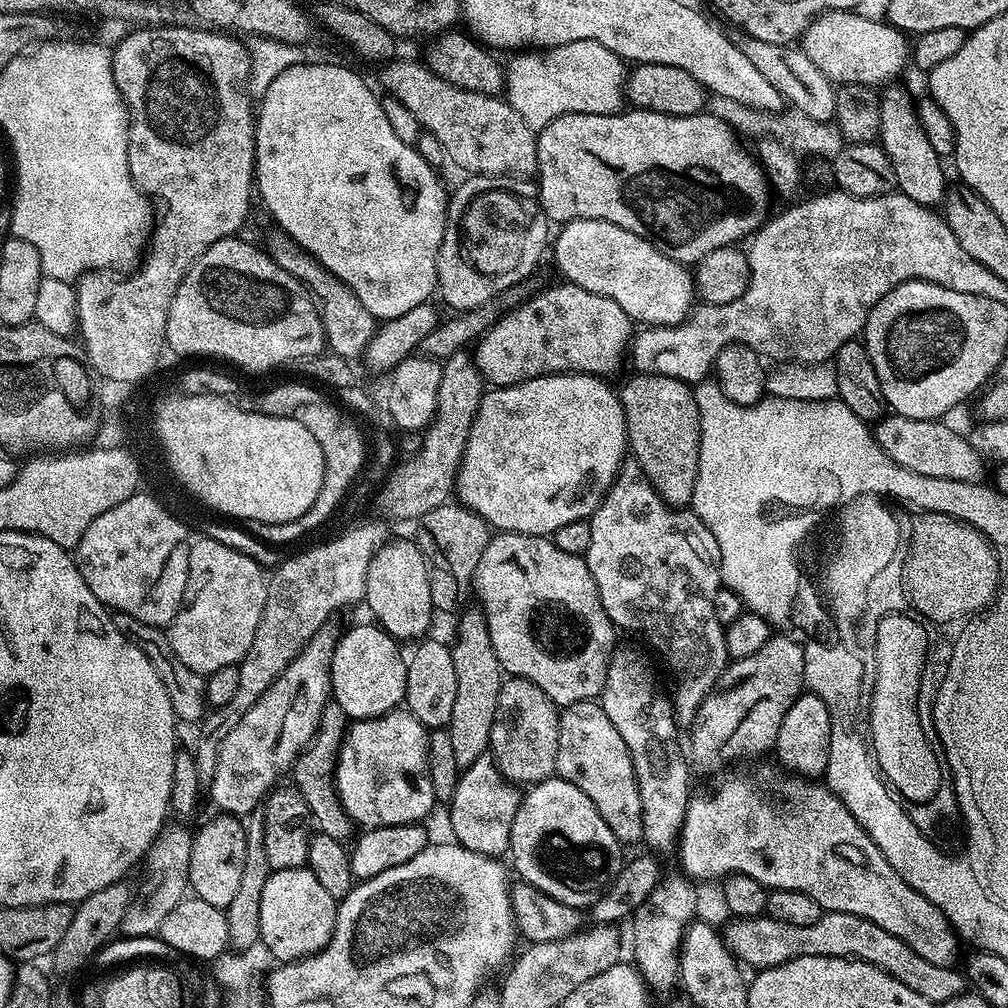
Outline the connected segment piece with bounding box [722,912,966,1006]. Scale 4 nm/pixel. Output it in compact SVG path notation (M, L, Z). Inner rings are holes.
M824 912L818 922L806 926L782 922L767 914L732 918L729 921L722 928L724 943L741 965L749 964L752 970L773 968L803 956L843 956L873 964L875 968L888 972L895 980L902 982L902 986L910 986L914 994L922 994L922 998L929 1000L933 1006L943 1006L950 998L961 996L966 991L963 971L926 962L926 958L914 954L906 942L894 938L894 934L886 934L882 926L874 926L874 922L855 916L853 912Z

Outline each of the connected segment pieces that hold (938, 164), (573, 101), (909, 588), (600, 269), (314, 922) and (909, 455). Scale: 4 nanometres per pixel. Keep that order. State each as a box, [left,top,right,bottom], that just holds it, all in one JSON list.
[[878,86,946,205],[506,42,626,130],[904,512,1000,641],[554,218,697,326],[259,868,338,962],[873,414,985,483]]

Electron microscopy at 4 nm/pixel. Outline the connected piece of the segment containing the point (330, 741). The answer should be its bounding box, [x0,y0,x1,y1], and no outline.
[290,702,350,842]

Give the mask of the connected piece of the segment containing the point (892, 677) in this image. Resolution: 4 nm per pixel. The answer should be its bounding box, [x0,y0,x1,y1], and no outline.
[868,611,944,800]

